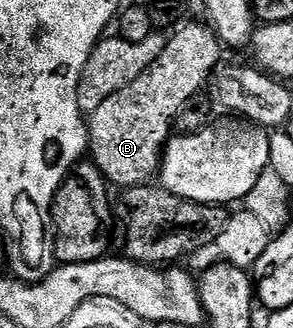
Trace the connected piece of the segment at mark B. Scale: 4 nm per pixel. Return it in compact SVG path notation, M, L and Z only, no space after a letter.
M196 19L189 22L189 25L182 26L176 34L168 37L162 55L158 55L158 59L154 59L154 63L150 63L150 67L146 67L146 71L142 71L138 79L134 79L134 83L110 95L110 99L106 99L106 103L102 103L98 111L90 114L87 122L90 157L103 173L105 182L112 184L113 181L119 187L131 187L151 182L159 174L160 163L164 159L164 147L174 133L172 124L175 121L177 124L182 107L186 107L189 99L205 88L207 81L209 84L210 78L221 64L222 42L216 36L215 28Z

